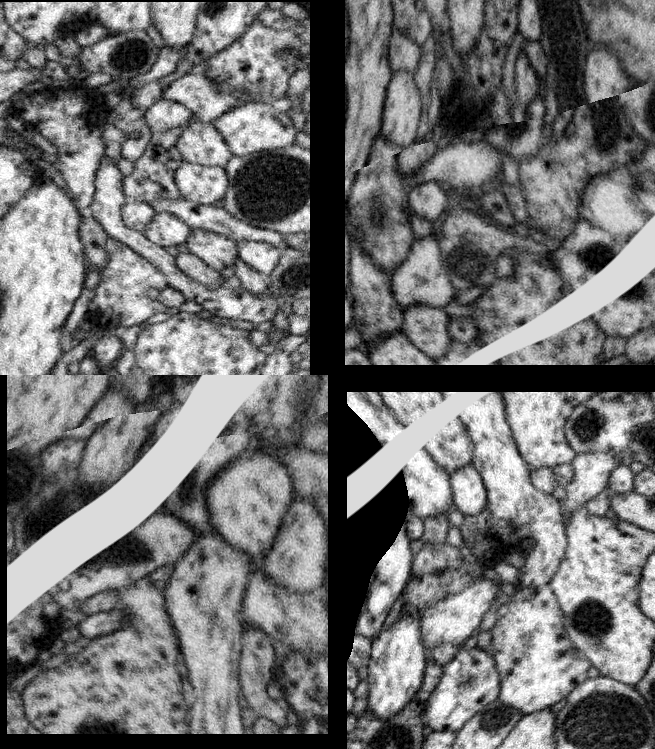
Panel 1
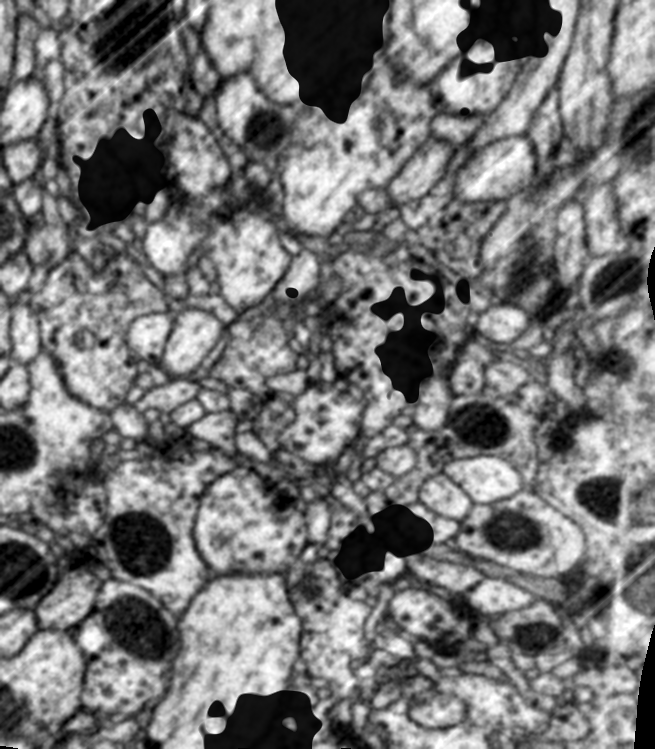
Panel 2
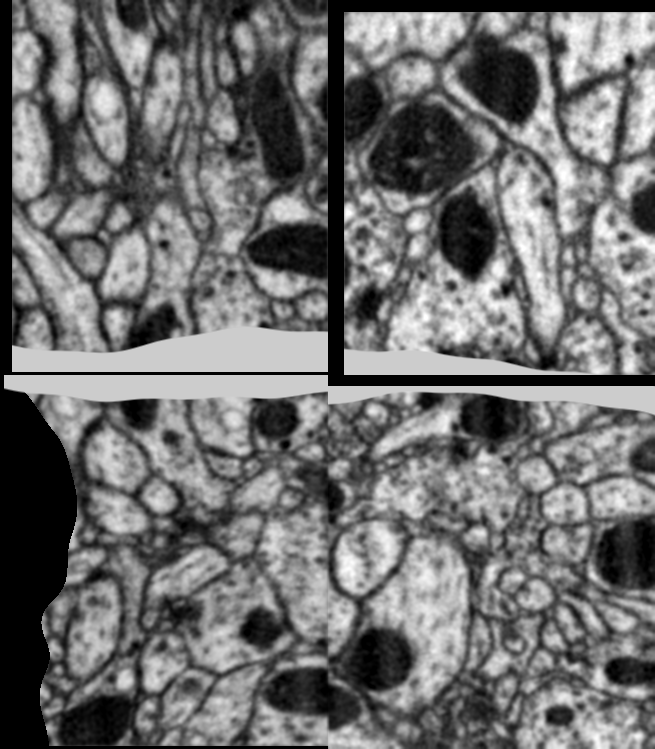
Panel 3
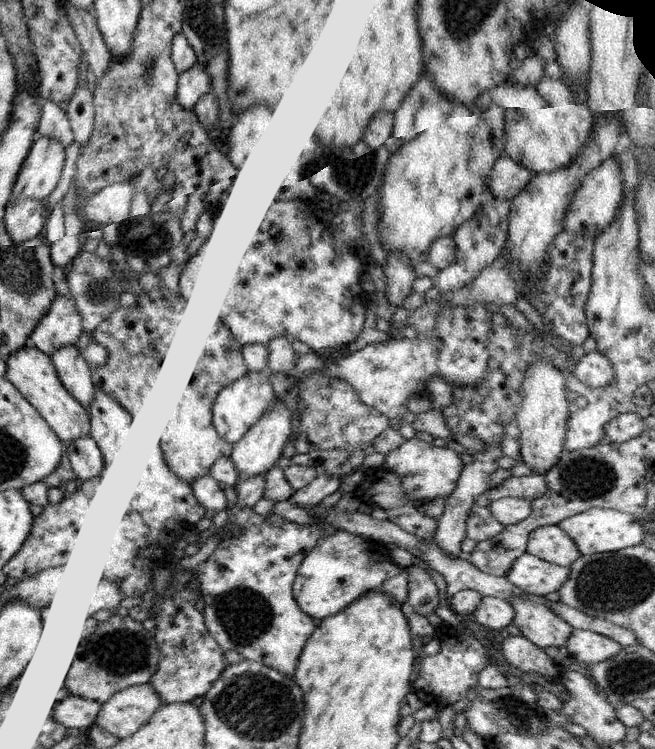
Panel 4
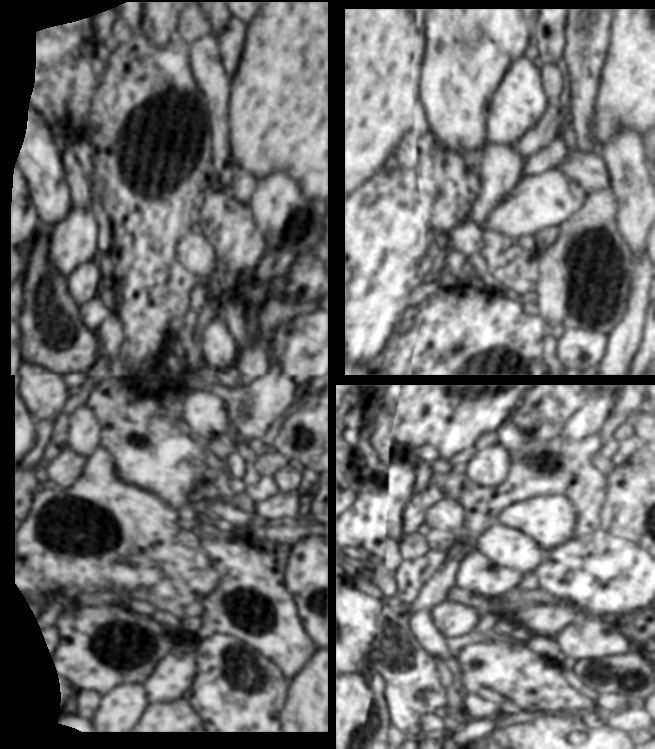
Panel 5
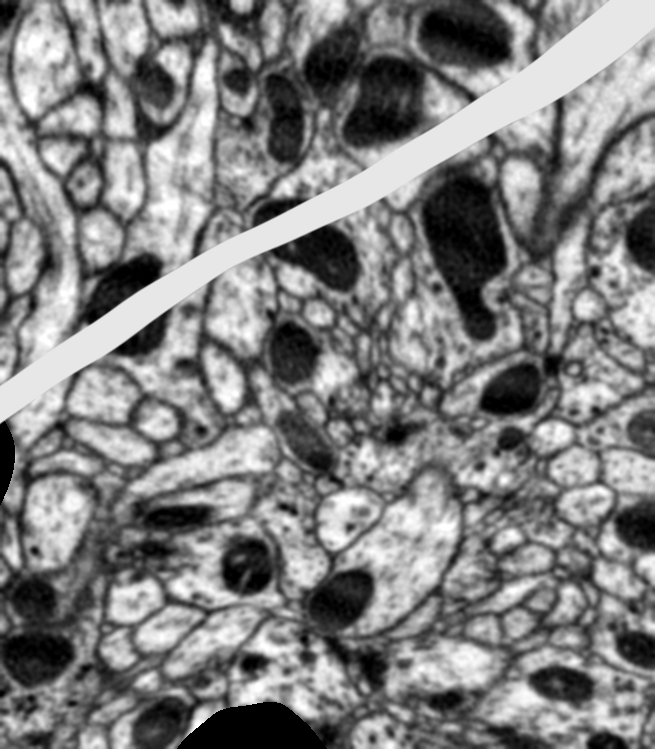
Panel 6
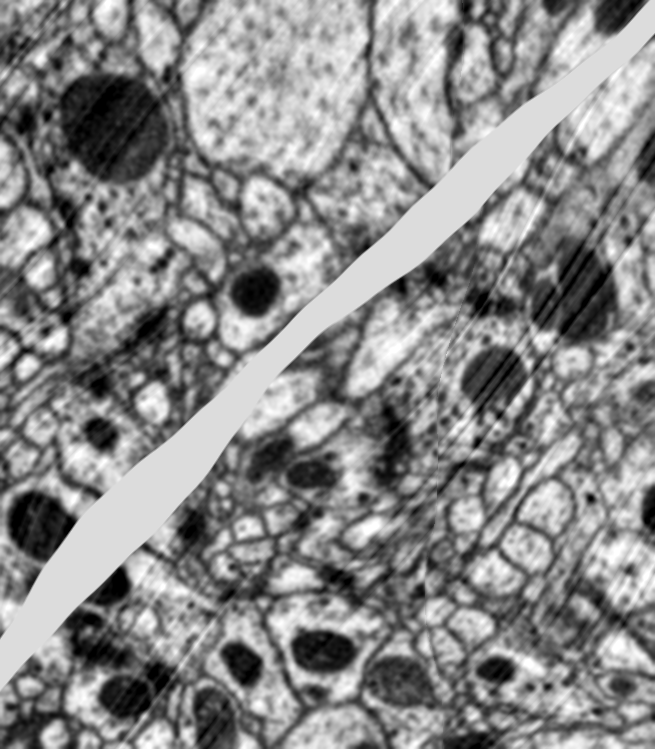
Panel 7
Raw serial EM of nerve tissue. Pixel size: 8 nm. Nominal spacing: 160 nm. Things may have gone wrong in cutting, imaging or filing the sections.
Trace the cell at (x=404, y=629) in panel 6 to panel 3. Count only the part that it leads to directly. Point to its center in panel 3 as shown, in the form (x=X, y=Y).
(x=479, y=642)

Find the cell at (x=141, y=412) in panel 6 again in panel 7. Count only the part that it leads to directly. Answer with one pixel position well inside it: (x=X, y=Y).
(x=19, y=459)

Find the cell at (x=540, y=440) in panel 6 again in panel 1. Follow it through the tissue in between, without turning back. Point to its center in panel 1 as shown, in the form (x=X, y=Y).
(x=162, y=115)

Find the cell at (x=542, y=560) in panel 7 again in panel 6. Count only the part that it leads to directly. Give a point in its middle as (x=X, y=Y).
(x=575, y=467)

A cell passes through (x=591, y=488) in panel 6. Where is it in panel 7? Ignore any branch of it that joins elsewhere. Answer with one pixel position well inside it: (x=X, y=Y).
(x=488, y=573)

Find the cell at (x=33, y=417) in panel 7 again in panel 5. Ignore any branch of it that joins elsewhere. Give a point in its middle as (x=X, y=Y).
(x=83, y=437)

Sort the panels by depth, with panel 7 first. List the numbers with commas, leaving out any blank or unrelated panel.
7, 5, 2, 4, 1, 3, 6

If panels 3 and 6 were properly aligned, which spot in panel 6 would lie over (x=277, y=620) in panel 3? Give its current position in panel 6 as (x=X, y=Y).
(x=260, y=578)

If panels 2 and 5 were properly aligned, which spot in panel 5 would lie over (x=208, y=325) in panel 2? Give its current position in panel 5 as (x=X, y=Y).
(x=271, y=396)

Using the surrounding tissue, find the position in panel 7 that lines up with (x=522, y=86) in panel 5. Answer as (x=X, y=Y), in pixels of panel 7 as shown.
(x=485, y=53)

